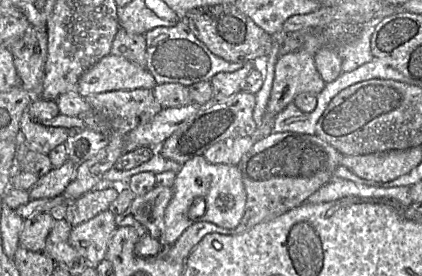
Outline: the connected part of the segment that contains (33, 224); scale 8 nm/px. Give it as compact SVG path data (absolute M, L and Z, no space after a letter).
M39 213L28 219L25 219L19 238L20 246L33 252L44 252L46 239L55 222L55 215L61 214Z

